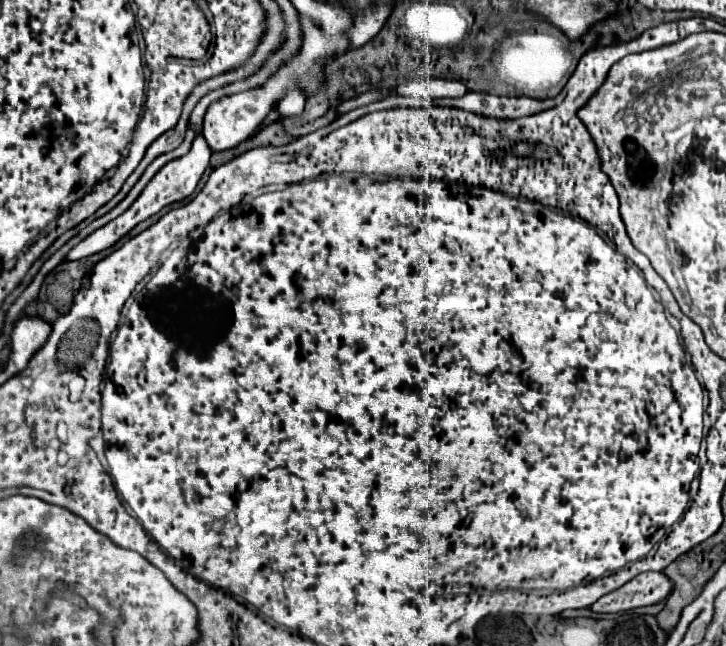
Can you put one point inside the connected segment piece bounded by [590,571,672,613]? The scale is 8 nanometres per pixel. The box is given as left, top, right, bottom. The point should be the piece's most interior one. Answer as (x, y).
(651, 587)

